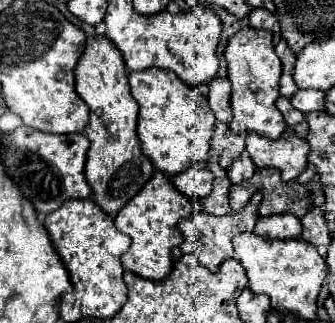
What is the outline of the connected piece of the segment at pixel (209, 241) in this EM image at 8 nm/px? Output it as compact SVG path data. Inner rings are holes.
M255 192L253 194L253 198L249 200L249 204L241 210L241 212L231 212L231 214L227 214L227 216L213 216L213 214L207 214L207 212L199 212L199 214L195 214L191 220L185 220L185 232L187 232L187 242L179 248L183 254L195 254L197 258L199 258L199 262L203 264L203 266L207 266L209 270L215 270L223 260L227 260L227 258L233 258L233 244L231 244L231 240L233 240L233 236L237 236L237 234L241 234L241 232L251 232L253 230L253 226L255 226L255 222L257 222L257 218L259 218L259 212L257 212L257 208L259 208L259 202L261 202L261 194L259 192ZM191 230L199 230L201 232L201 244L193 244L191 240Z

